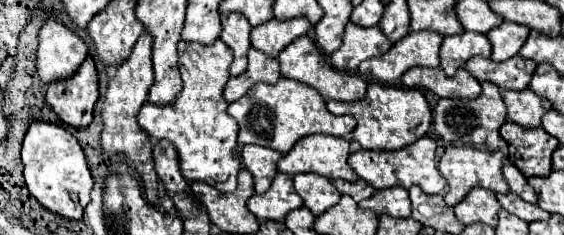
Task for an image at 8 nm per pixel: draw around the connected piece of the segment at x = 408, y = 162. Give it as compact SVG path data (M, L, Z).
M423 136L411 144L407 144L407 148L401 150L359 150L355 154L349 156L349 166L359 174L359 178L367 180L373 188L381 190L381 188L391 188L391 186L401 186L401 188L411 188L411 186L421 186L425 194L443 194L447 182L445 178L439 174L437 170L437 162L435 162L435 140L431 140L429 136Z

